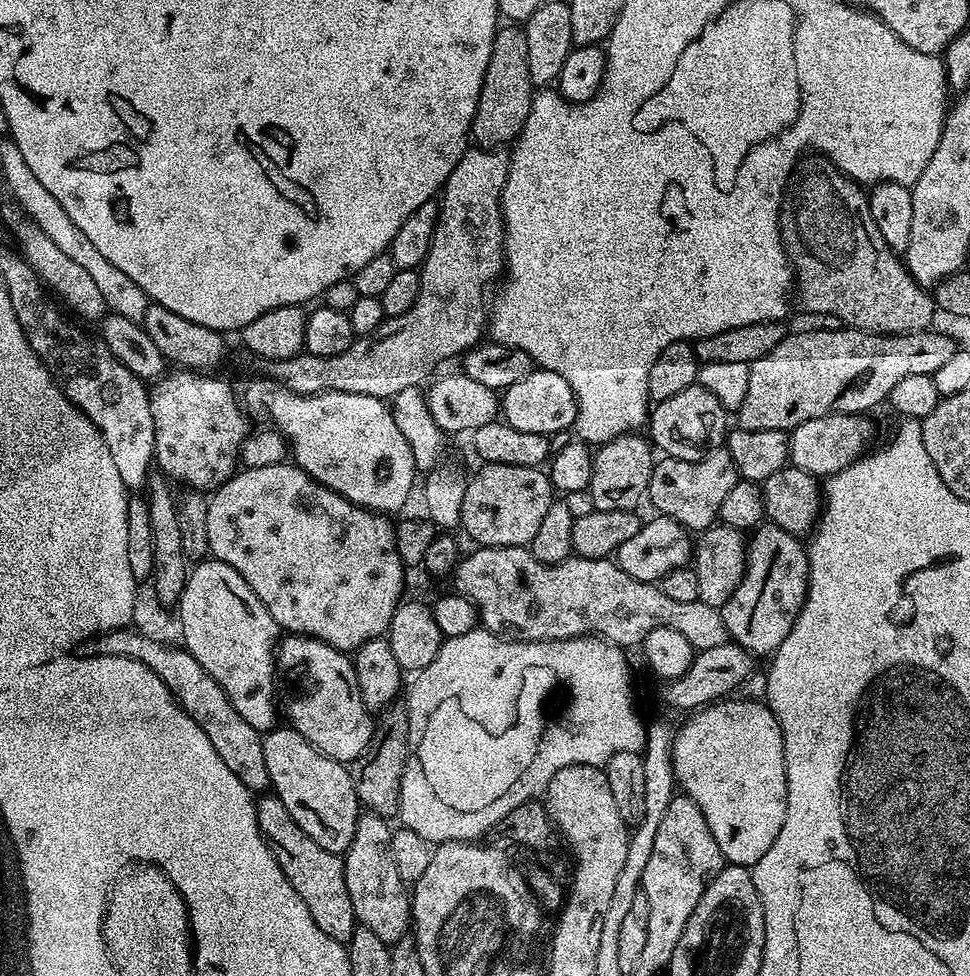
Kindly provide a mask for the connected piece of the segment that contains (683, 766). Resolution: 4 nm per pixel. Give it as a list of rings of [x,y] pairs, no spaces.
[[[728,698],[723,702],[717,702],[715,704],[707,705],[699,710],[693,711],[692,716],[685,722],[681,728],[675,729],[672,738],[672,775],[675,783],[678,785],[679,791],[683,795],[689,796],[691,800],[698,806],[698,810],[702,810],[702,814],[706,818],[706,826],[710,826],[710,834],[714,834],[714,842],[718,842],[718,850],[722,853],[728,864],[742,864],[745,866],[751,866],[758,862],[758,858],[762,858],[762,854],[766,854],[766,850],[770,850],[770,846],[774,842],[774,838],[778,838],[778,830],[782,830],[782,822],[786,822],[786,806],[788,805],[788,779],[786,778],[786,762],[784,761],[784,731],[778,726],[778,718],[774,718],[774,714],[769,710],[767,703],[761,702],[760,704],[756,700],[732,700],[736,698]]]

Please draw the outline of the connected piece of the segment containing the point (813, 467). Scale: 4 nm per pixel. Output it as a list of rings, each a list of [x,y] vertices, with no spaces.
[[[837,410],[830,416],[810,418],[810,422],[802,422],[797,428],[791,429],[788,437],[788,459],[791,467],[806,470],[806,474],[817,478],[827,478],[846,470],[846,466],[865,455],[869,447],[867,444],[872,440],[869,417],[845,412]]]

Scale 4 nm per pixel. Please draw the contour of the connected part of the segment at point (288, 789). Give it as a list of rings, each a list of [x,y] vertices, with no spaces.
[[[291,726],[273,728],[263,735],[262,742],[273,793],[318,846],[343,855],[353,841],[362,812],[351,771],[343,763],[321,753]]]

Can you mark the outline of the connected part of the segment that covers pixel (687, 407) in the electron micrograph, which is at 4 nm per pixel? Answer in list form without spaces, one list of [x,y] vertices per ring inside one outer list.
[[[697,382],[674,394],[674,398],[659,401],[651,409],[646,432],[651,443],[659,451],[661,448],[664,456],[673,456],[675,460],[701,460],[725,443],[730,431],[728,416],[722,402]]]

